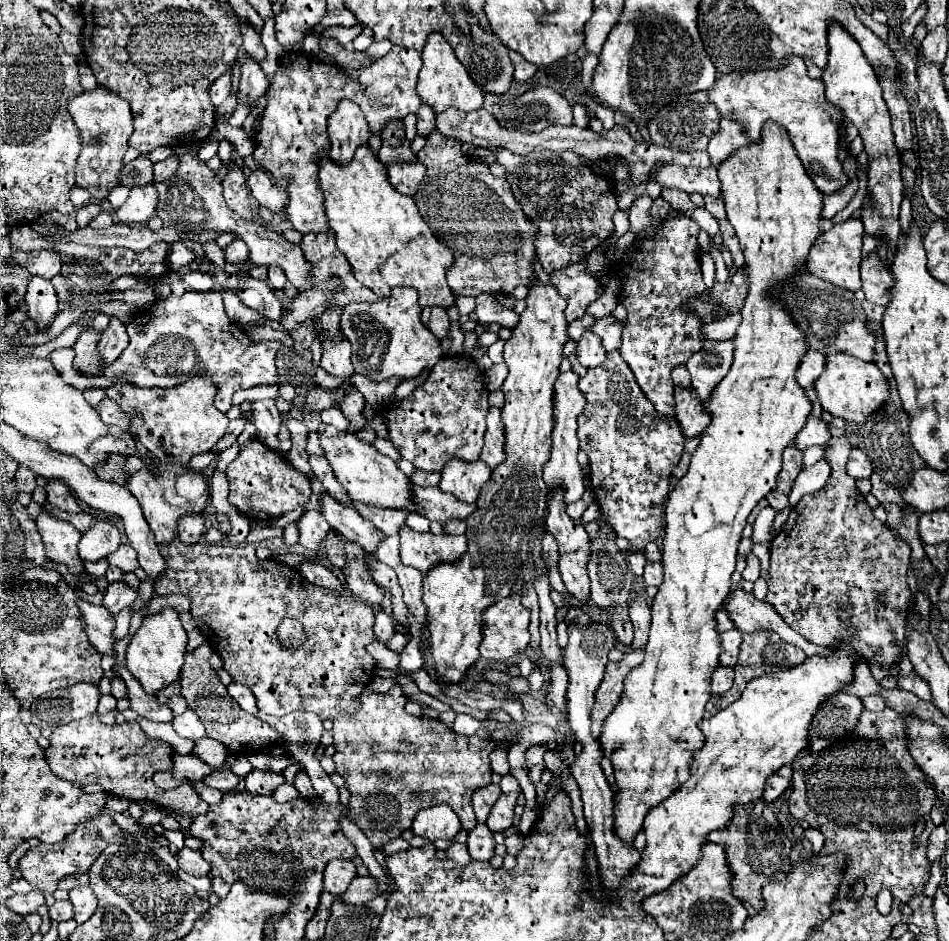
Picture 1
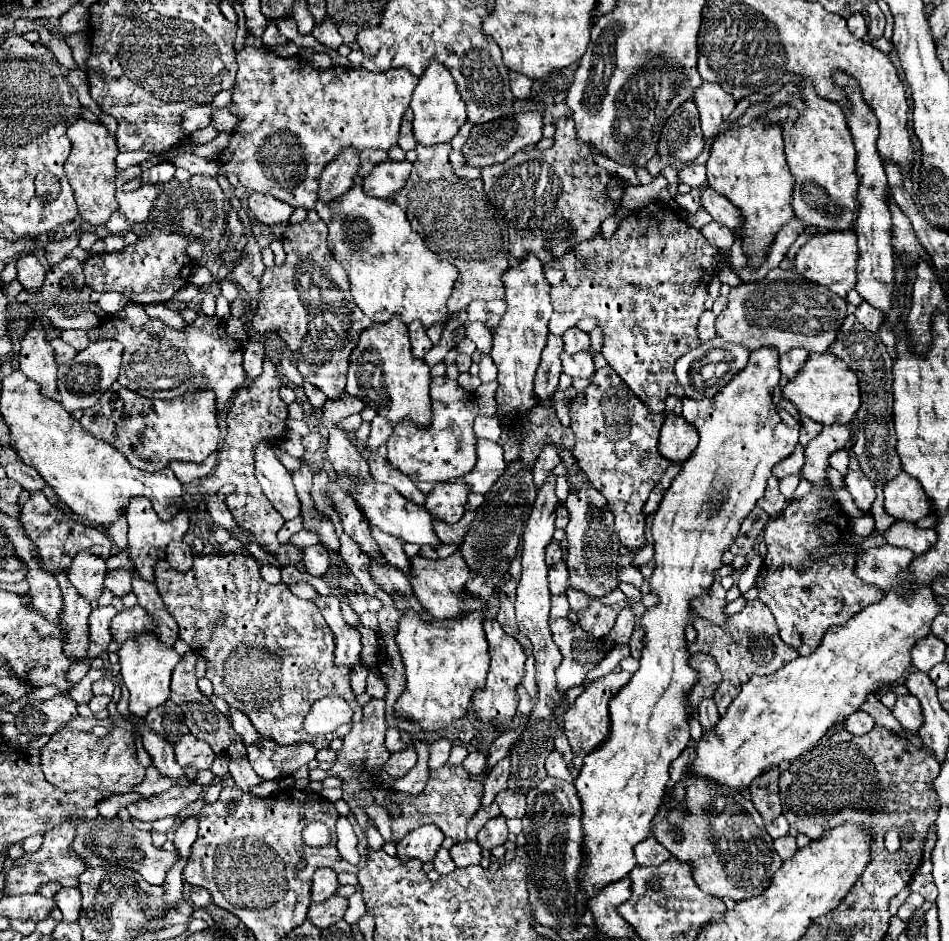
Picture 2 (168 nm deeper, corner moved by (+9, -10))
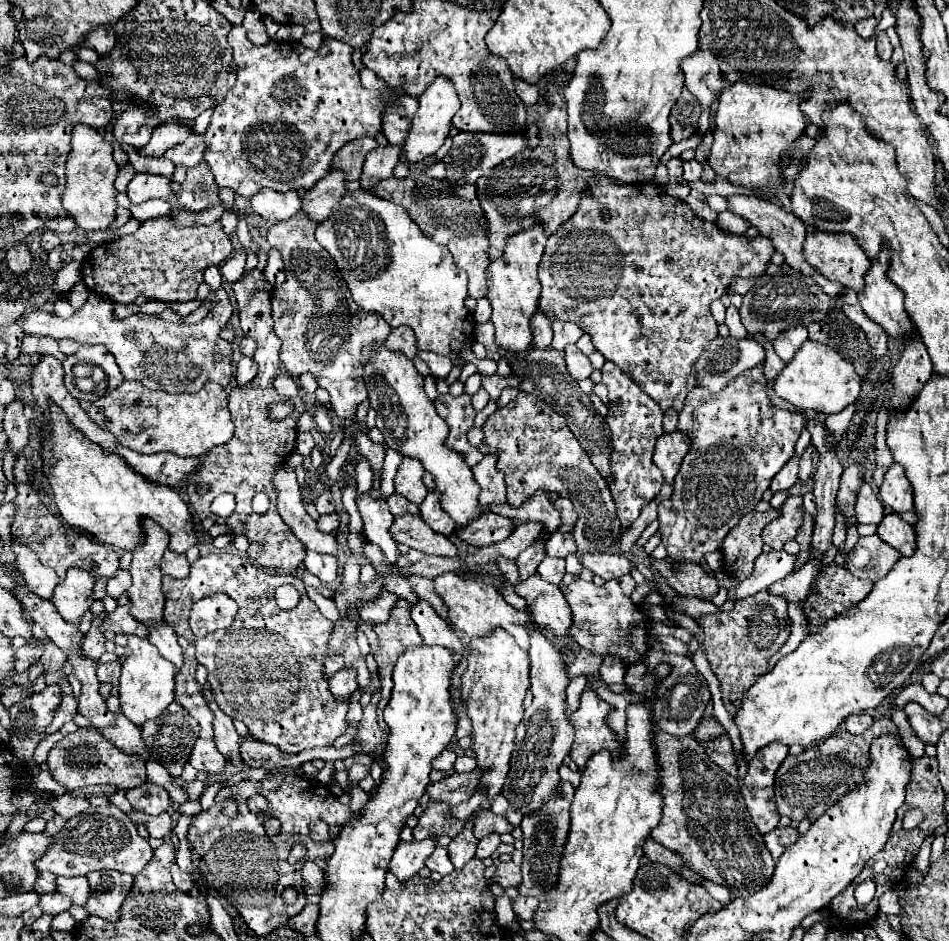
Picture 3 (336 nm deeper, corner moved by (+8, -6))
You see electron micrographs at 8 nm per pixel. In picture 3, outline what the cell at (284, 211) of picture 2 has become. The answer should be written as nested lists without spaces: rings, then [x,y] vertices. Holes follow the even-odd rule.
[[[263,189],[251,197],[251,207],[263,219],[283,221],[301,211],[301,197],[297,195],[297,191],[277,193],[271,189]]]

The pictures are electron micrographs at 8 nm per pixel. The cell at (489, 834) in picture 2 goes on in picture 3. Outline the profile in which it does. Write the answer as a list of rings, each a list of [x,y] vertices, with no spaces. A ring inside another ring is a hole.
[[[485,835],[483,839],[479,839],[479,847],[477,847],[475,857],[485,859],[485,857],[493,855],[497,851],[499,843],[501,843],[501,835]]]

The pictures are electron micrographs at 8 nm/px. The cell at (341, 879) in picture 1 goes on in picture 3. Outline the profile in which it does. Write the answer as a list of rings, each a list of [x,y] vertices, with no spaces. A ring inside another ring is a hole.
[[[307,861],[303,865],[303,891],[307,895],[313,895],[313,893],[321,893],[325,887],[325,873],[323,869],[313,863],[313,861]]]

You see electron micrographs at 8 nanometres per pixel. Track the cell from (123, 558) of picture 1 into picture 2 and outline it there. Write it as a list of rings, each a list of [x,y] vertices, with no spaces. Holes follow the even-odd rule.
[[[116,569],[116,571],[106,573],[104,587],[106,587],[108,591],[112,591],[114,597],[122,597],[122,595],[130,593],[130,591],[132,591],[130,571],[128,571],[128,569]]]

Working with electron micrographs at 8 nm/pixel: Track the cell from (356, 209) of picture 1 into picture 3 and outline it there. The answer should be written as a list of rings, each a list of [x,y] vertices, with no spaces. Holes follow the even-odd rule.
[[[365,189],[347,191],[335,209],[335,215],[331,215],[331,219],[325,219],[317,227],[315,235],[319,239],[319,245],[335,259],[353,301],[363,311],[379,313],[391,327],[409,325],[415,331],[419,349],[449,355],[455,365],[465,365],[467,361],[475,365],[479,363],[473,353],[461,353],[463,341],[474,335],[475,329],[472,314],[463,303],[467,297],[467,273],[455,265],[451,253],[443,245],[431,241],[417,227],[417,223],[403,207],[379,199],[379,195],[371,195],[371,191]]]

